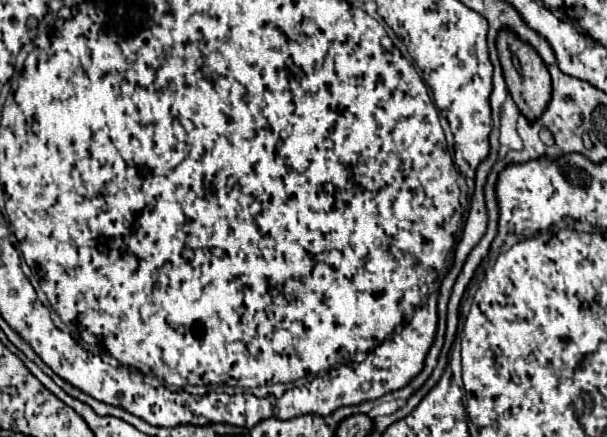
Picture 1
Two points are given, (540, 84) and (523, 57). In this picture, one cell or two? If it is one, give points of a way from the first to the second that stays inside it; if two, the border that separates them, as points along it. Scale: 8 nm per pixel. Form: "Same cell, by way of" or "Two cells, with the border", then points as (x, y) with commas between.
Same cell, by way of (536, 67)

